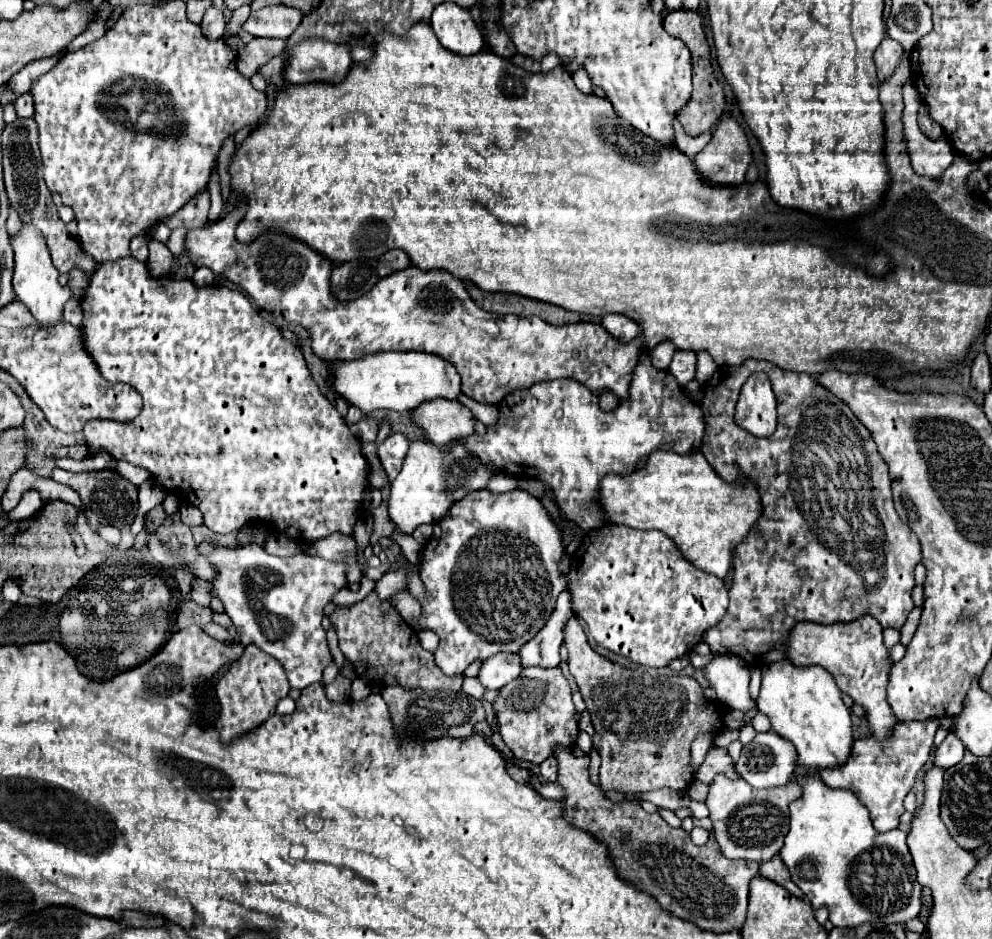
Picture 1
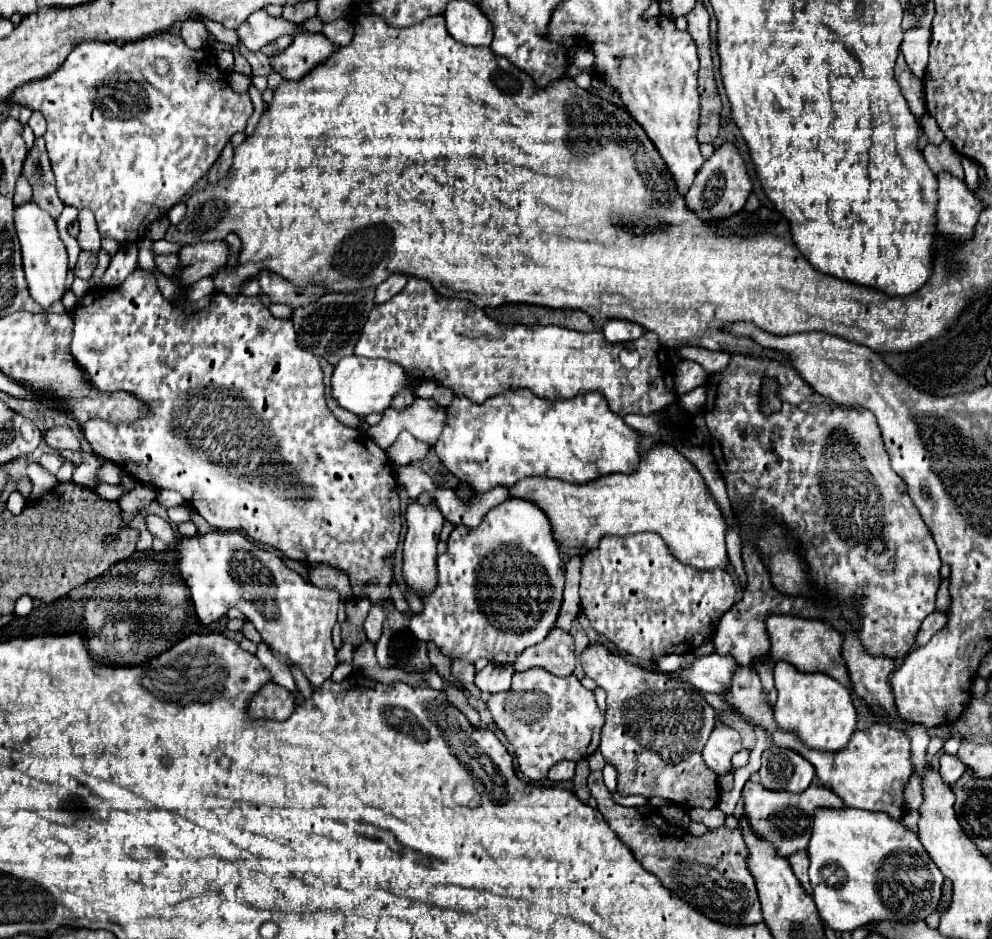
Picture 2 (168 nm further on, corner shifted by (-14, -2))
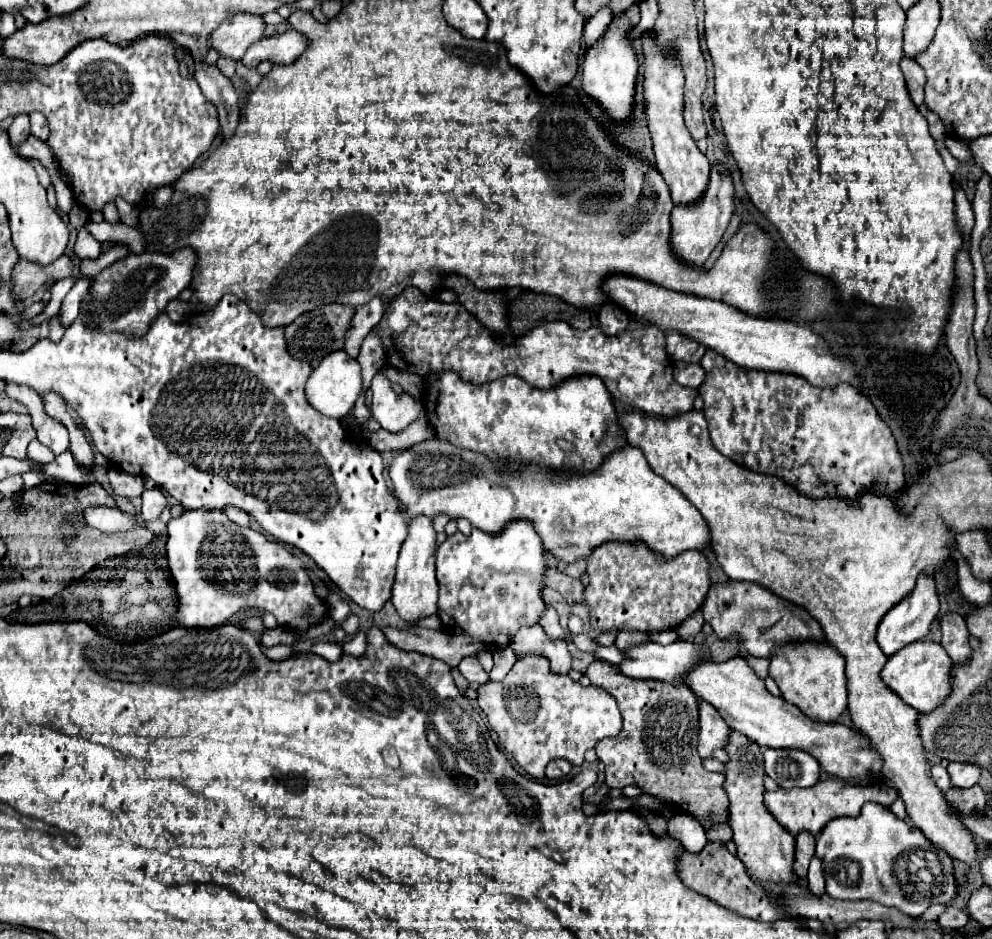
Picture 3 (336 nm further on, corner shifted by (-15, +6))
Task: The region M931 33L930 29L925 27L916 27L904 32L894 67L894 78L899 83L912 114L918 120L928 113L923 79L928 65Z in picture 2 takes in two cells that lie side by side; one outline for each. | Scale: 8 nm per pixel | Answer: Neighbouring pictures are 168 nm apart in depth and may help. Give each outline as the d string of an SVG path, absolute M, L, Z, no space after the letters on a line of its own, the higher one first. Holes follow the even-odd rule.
M916 27L904 32L900 51L907 61L915 78L924 79L929 58L929 45L931 43L930 29Z
M901 51L898 52L895 61L894 78L899 83L901 93L907 100L912 114L916 116L916 119L921 119L923 115L928 113L924 96L924 81L915 78L911 69L908 68L907 61L905 61Z

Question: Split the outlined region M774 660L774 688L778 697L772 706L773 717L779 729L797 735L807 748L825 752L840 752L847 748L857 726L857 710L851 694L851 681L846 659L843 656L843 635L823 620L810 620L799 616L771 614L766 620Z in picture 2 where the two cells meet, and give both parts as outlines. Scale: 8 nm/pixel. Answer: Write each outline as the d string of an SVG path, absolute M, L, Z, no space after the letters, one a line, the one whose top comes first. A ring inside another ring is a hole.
M771 614L766 620L774 661L785 661L805 673L827 673L836 682L853 692L846 659L843 656L843 635L823 620L810 620L799 616Z
M774 661L774 688L778 697L772 706L773 717L779 729L797 735L799 741L807 748L825 752L840 752L847 748L849 741L854 736L857 726L857 710L851 698L852 691L836 682L827 673L805 673L797 670L792 664L785 661Z

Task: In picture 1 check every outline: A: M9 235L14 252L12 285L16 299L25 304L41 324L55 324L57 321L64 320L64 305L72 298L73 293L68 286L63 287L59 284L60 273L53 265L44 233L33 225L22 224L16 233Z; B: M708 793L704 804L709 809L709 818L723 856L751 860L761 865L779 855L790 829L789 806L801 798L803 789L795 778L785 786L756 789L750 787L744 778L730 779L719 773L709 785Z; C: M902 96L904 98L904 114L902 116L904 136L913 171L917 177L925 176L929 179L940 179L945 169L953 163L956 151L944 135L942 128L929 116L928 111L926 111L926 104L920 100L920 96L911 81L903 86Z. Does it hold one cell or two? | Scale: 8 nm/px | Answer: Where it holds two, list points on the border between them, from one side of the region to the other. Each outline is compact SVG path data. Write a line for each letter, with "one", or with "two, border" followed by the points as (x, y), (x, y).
A: one
B: one
C: two, border (922, 103), (917, 113), (918, 128), (925, 135), (933, 139), (944, 136)

